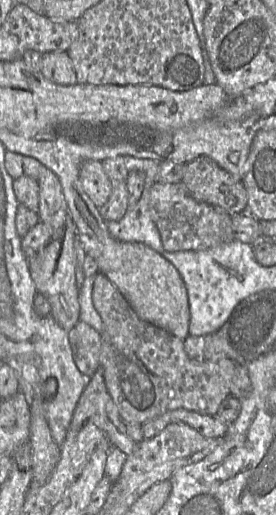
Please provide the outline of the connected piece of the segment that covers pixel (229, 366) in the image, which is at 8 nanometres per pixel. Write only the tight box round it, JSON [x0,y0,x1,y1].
[92,273,239,424]

